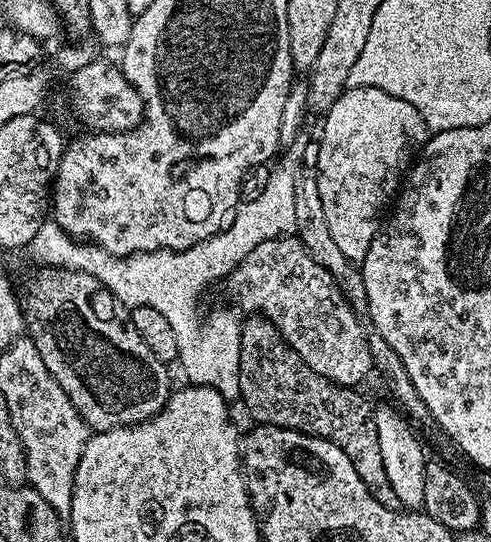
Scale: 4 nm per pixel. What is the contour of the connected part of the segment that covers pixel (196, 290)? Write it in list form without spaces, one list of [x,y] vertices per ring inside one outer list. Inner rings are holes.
[[[293,147],[286,149],[289,150],[286,153],[284,150],[276,164],[270,168],[267,187],[263,191],[263,195],[259,195],[259,199],[242,200],[232,214],[227,227],[222,228],[221,232],[215,236],[203,239],[203,243],[195,243],[195,247],[187,247],[176,251],[160,249],[155,253],[136,253],[130,257],[112,257],[110,253],[103,251],[98,245],[82,243],[67,236],[57,226],[56,221],[47,219],[39,227],[35,239],[28,245],[27,253],[30,253],[35,260],[42,261],[45,264],[42,266],[52,267],[54,270],[78,269],[81,273],[95,275],[95,279],[99,279],[99,283],[103,283],[106,289],[113,292],[115,299],[119,299],[130,310],[146,305],[147,307],[155,307],[155,311],[167,315],[167,323],[171,323],[172,329],[175,330],[175,343],[179,343],[177,361],[179,365],[185,368],[185,373],[189,376],[188,380],[219,391],[219,395],[223,395],[226,401],[230,403],[236,402],[241,396],[239,391],[241,321],[239,317],[236,317],[238,314],[232,308],[230,308],[231,310],[217,309],[214,313],[201,317],[200,311],[197,310],[197,300],[200,299],[201,292],[208,285],[213,285],[216,281],[224,282],[229,274],[236,271],[239,263],[243,263],[243,259],[247,259],[247,255],[251,255],[251,251],[255,251],[255,247],[259,247],[259,243],[270,241],[276,237],[296,234],[295,183],[302,172],[303,166],[301,166],[300,155],[293,150]]]

